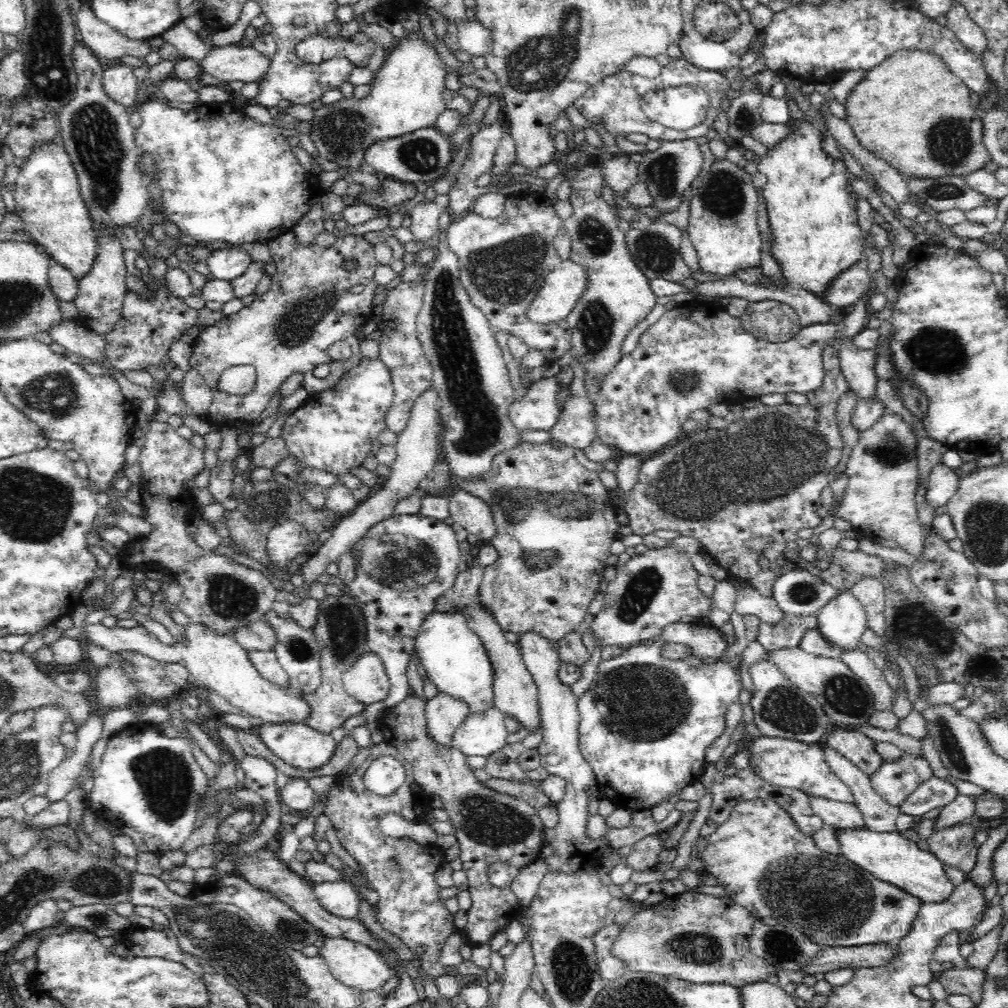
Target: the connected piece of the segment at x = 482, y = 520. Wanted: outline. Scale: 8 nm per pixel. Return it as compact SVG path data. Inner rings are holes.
M453 491L447 497L447 506L452 522L458 522L470 534L476 534L481 540L494 536L494 515L482 499L466 491Z

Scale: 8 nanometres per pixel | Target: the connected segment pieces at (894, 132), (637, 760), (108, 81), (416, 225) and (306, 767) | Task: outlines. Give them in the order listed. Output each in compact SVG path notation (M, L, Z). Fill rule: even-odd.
M905 50L891 53L880 64L866 71L862 80L846 97L846 118L856 143L875 158L882 159L903 176L911 179L938 179L938 176L966 177L981 171L991 162L991 155L982 143L985 125L976 116L970 102L970 89L938 55Z
M676 622L667 625L661 634L659 643L636 644L632 647L623 648L622 654L611 660L601 660L596 674L586 690L580 697L577 698L577 709L580 713L579 721L579 747L581 748L582 756L590 763L593 768L595 778L601 786L602 794L612 800L617 808L623 808L636 812L636 810L651 810L651 807L670 800L672 796L678 794L682 788L696 782L699 776L704 772L706 748L719 738L726 728L726 714L728 708L738 700L740 692L740 679L738 679L737 670L723 660L723 655L727 652L728 644L721 636L718 629L708 628L698 623ZM670 643L680 643L690 647L690 656L684 660L669 660L664 658L663 649Z
M121 62L107 64L106 69L102 74L102 90L103 94L108 95L112 101L125 106L127 110L135 109L137 106L136 92L138 92L138 80L134 73L132 73L133 66Z
M434 200L422 201L408 212L411 217L410 229L414 242L427 243L434 241L438 231L438 219L443 208Z
M306 724L297 727L262 725L259 736L271 754L299 772L318 772L333 758L337 747L331 735L323 735Z

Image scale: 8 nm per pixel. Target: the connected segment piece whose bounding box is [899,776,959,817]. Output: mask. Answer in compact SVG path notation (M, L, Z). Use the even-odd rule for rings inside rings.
M933 776L910 794L899 809L900 812L910 816L922 816L929 810L948 804L958 794L958 787L954 784Z

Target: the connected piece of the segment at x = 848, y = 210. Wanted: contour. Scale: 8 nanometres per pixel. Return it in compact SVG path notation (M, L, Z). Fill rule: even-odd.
M792 119L787 124L792 127L792 132L774 148L770 148L760 163L754 167L766 177L763 199L768 206L770 230L774 236L772 254L778 258L782 266L781 276L784 280L796 282L802 286L802 290L810 291L810 294L818 298L825 298L830 284L847 268L862 259L866 234L858 225L856 200L859 197L847 182L845 174L839 170L838 162L824 152L822 142L825 139L817 124Z

